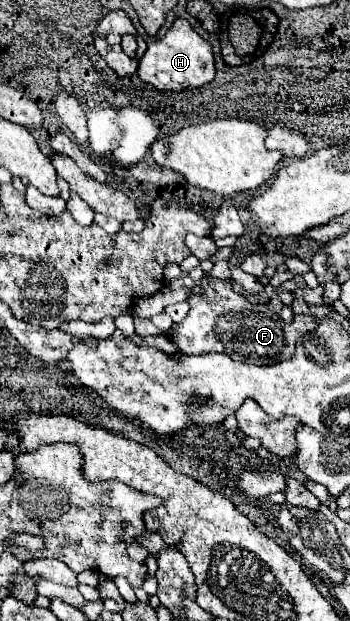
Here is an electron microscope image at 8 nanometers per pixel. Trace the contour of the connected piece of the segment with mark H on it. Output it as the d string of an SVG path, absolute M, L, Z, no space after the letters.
M176 19L164 39L148 43L146 55L140 59L138 75L144 83L154 85L160 91L182 91L188 87L202 87L216 77L212 45L204 41L186 19Z

